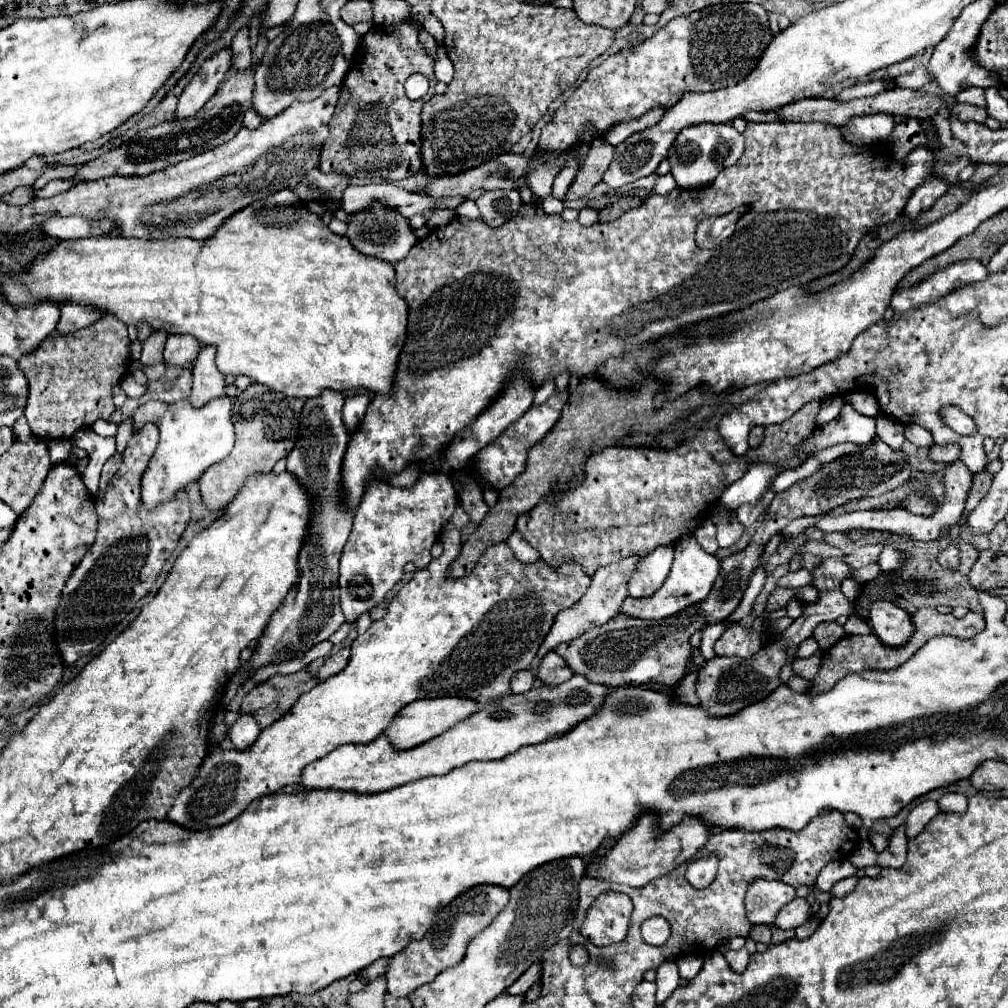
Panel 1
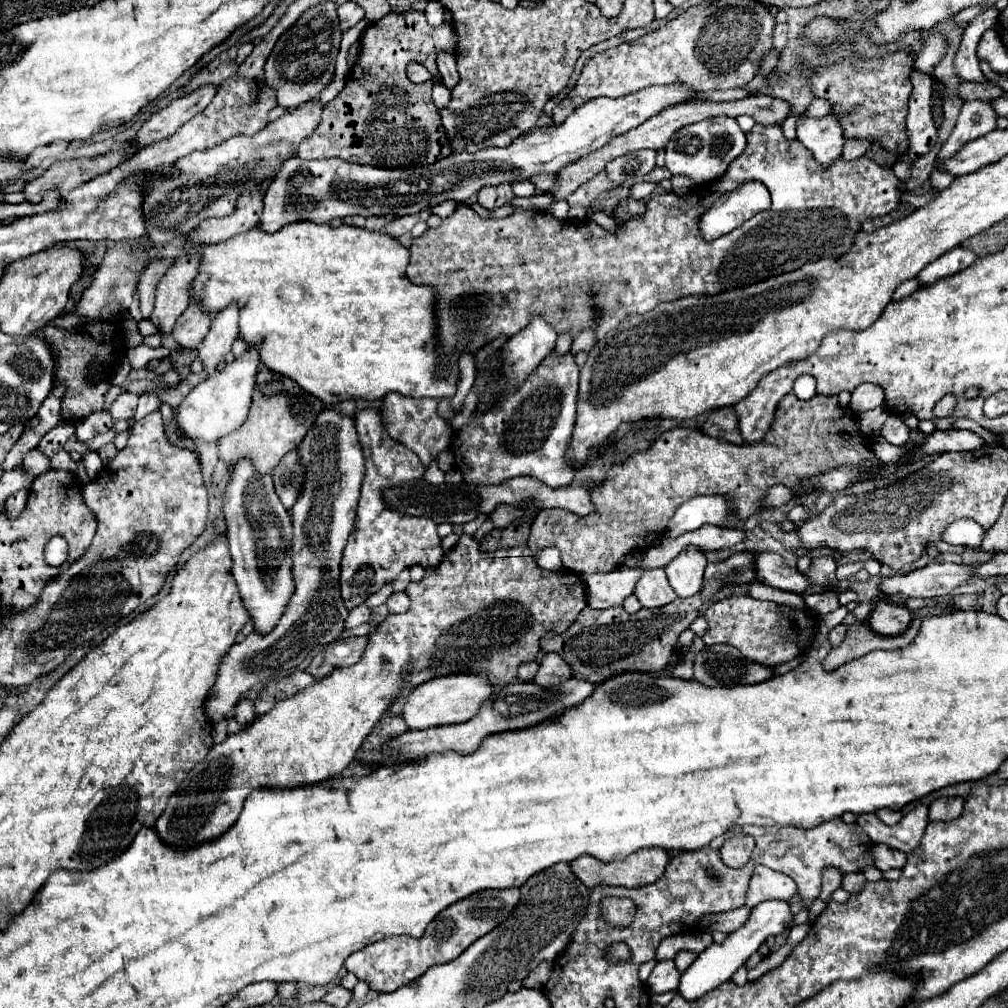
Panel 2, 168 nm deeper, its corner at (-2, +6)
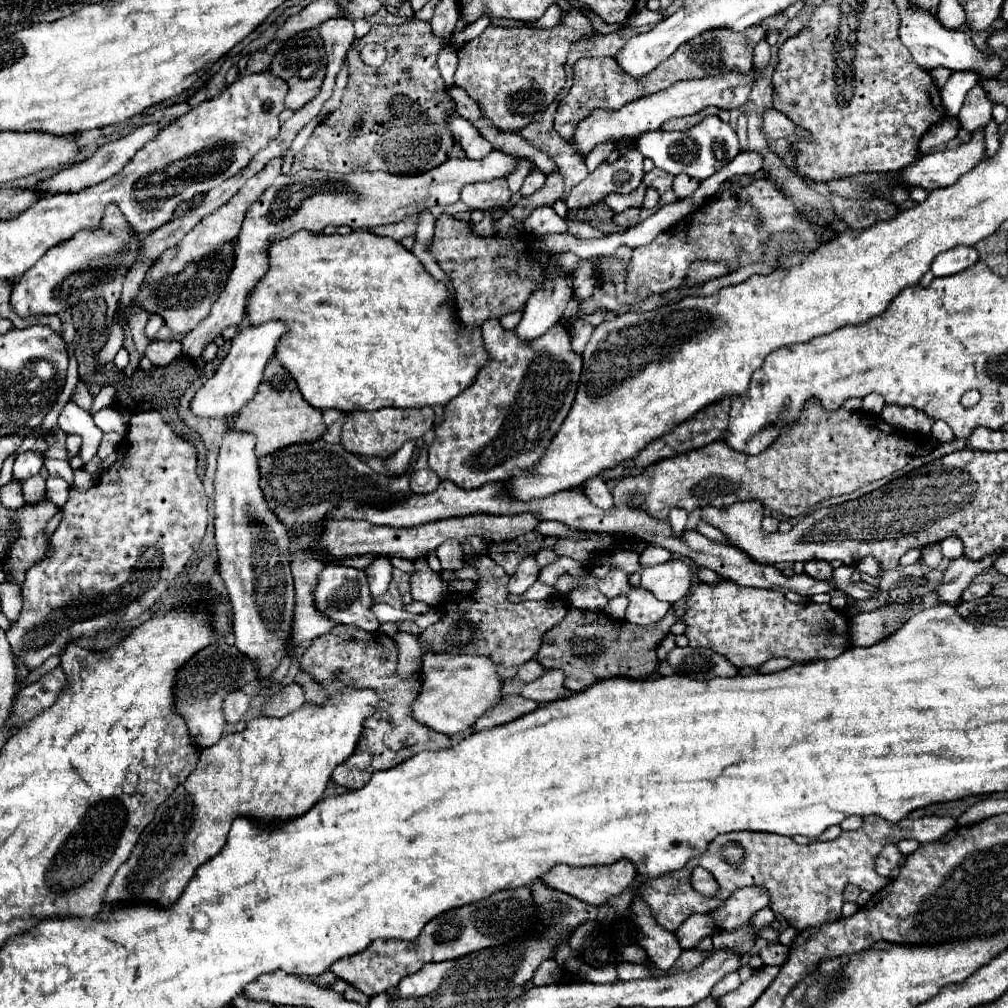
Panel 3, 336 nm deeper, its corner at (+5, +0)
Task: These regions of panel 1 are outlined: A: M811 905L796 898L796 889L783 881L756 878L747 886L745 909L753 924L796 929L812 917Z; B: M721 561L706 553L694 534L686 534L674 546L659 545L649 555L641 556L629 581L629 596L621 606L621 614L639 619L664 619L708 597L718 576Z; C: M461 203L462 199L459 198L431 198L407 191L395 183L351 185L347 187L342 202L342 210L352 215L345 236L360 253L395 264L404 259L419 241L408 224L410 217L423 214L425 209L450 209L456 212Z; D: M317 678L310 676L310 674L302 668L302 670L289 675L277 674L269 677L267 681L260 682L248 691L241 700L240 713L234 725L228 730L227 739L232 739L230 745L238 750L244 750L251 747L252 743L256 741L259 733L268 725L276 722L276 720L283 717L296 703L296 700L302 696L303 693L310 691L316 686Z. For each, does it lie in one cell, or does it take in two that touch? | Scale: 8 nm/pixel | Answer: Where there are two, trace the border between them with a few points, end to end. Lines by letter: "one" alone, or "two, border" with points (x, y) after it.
A: two, border (795, 898), (775, 915), (772, 919), (772, 924)
B: two, border (673, 546), (674, 552), (668, 574), (655, 593), (646, 597), (629, 596)
C: two, border (351, 214), (365, 209), (374, 202), (382, 203), (388, 208), (394, 209), (407, 220)
D: two, border (240, 713), (247, 712), (256, 721), (260, 730)

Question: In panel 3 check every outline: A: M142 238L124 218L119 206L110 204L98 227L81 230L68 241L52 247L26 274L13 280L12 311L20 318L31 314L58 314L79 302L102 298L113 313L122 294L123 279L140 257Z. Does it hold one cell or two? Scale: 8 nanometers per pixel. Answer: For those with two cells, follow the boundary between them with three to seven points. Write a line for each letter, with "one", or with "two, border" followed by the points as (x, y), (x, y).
A: one

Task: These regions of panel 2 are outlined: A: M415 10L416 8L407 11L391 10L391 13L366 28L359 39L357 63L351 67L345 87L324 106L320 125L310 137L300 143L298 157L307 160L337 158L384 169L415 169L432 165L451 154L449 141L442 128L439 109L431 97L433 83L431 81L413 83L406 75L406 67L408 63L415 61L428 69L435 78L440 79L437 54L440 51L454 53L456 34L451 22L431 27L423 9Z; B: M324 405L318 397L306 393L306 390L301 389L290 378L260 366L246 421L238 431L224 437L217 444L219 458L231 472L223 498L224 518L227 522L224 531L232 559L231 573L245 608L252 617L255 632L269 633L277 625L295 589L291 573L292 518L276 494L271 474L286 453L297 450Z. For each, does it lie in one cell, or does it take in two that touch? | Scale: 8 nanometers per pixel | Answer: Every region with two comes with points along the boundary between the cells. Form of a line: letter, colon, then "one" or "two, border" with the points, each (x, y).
A: one
B: two, border (231, 472), (240, 460), (247, 459), (259, 474), (270, 475)

